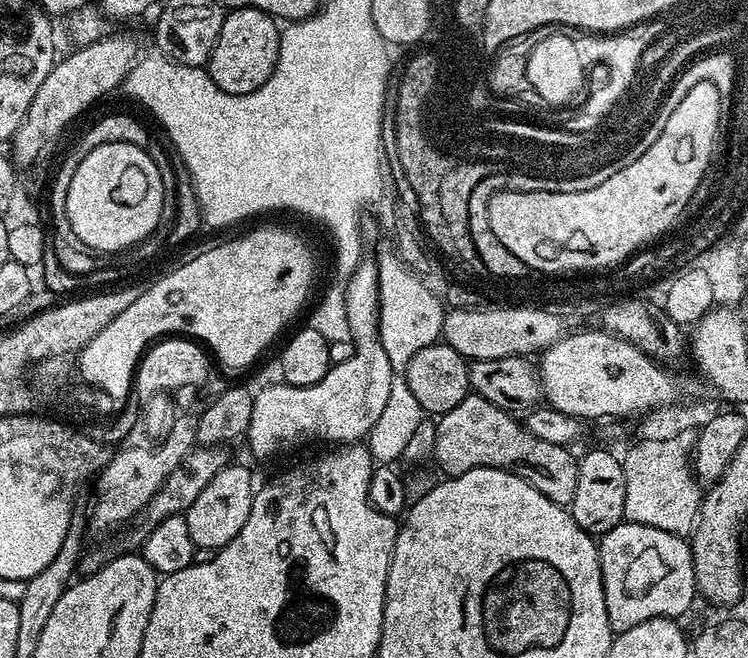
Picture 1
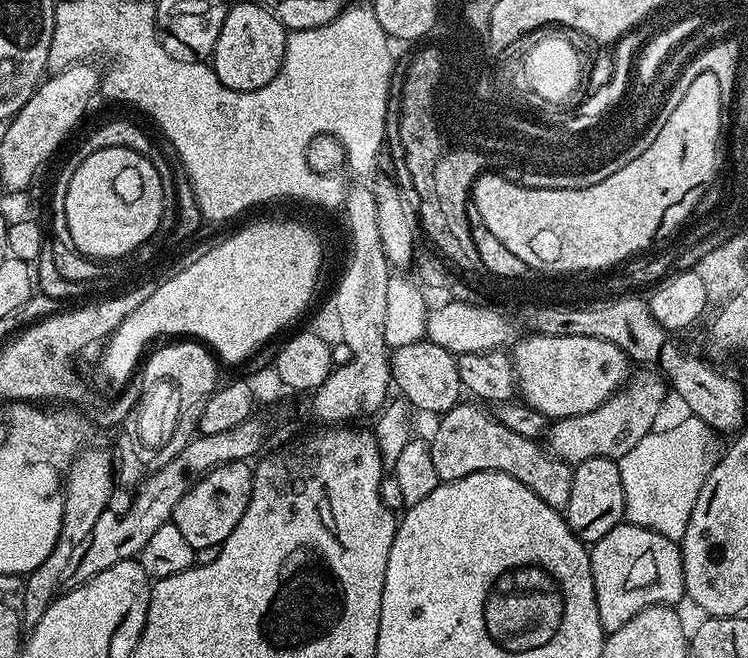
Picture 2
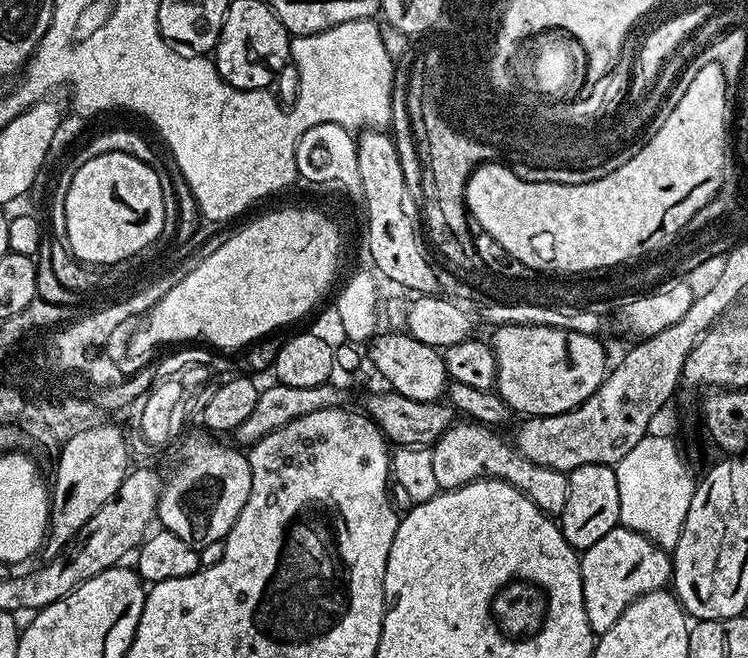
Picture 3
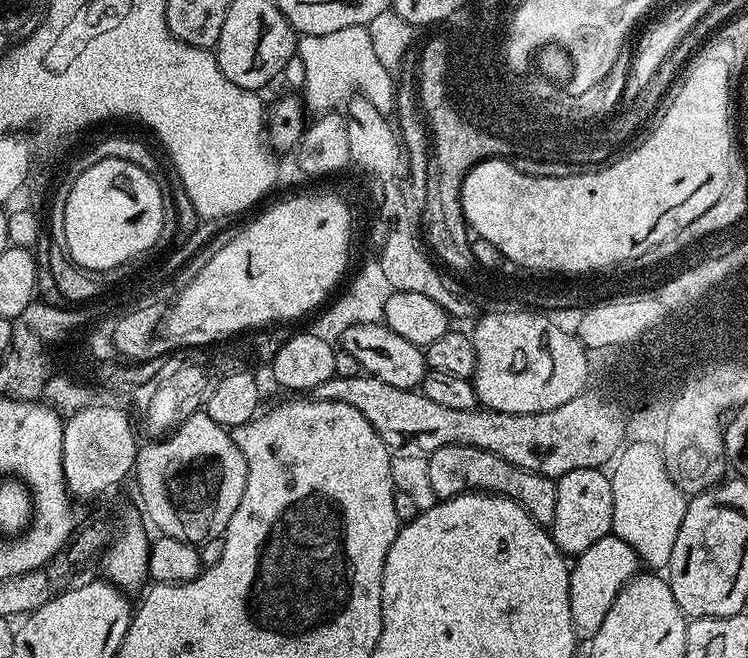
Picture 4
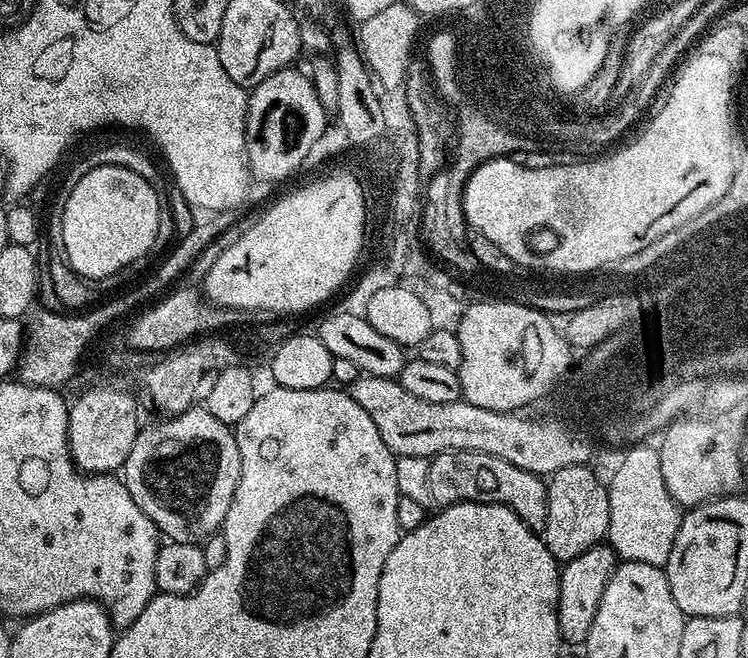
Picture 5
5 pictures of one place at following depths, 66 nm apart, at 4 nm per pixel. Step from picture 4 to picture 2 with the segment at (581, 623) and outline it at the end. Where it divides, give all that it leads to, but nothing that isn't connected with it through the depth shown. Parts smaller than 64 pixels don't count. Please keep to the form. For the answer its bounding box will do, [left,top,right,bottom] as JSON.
[590,522,685,633]

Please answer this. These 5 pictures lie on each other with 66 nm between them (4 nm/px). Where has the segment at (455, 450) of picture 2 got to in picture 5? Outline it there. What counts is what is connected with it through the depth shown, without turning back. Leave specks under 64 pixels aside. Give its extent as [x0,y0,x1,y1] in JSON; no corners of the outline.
[429,453,550,534]

